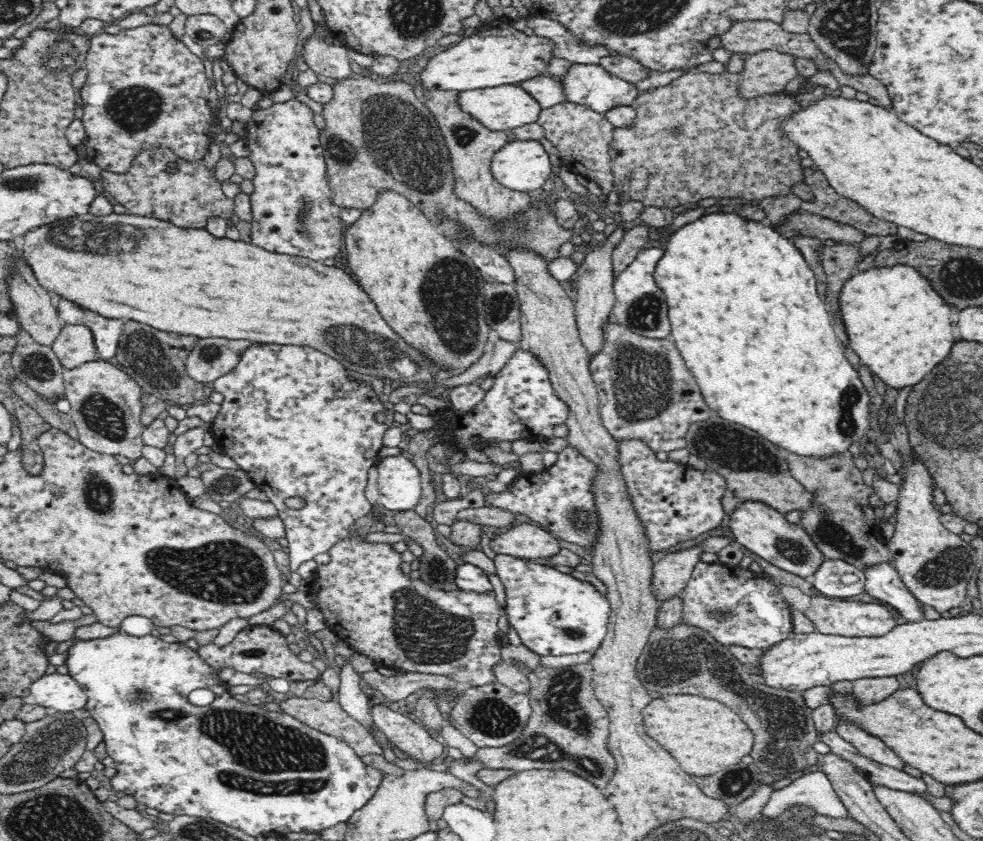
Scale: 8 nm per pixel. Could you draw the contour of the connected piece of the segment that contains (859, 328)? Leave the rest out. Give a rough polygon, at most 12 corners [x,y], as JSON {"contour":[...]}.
{"contour":[[907,265],[838,296],[850,348],[892,388],[954,346],[950,305]]}

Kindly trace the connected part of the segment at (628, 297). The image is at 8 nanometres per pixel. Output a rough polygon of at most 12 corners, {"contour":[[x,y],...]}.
{"contour":[[660,248],[643,249],[613,280],[612,319],[650,339],[671,335],[654,282]]}

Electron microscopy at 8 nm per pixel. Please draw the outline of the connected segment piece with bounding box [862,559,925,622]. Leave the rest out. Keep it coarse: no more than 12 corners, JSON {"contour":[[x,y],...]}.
{"contour":[[890,559],[862,568],[865,592],[909,622],[925,619],[921,603]]}

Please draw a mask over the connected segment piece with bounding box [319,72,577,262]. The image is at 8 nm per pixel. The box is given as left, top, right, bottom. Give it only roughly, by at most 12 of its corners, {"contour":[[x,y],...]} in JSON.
{"contour":[[330,84],[319,130],[334,205],[404,196],[502,255],[577,240],[548,204],[493,226],[452,192],[450,153],[410,84]]}

